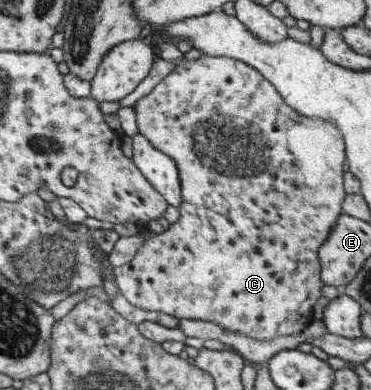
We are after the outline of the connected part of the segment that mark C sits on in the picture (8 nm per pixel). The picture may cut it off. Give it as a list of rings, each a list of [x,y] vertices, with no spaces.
[[[201,54],[194,60],[183,58],[173,70],[155,84],[149,93],[143,95],[132,106],[135,112],[135,126],[153,148],[169,156],[177,166],[181,188],[181,204],[177,207],[179,219],[161,234],[150,234],[144,238],[134,258],[119,267],[112,268],[112,276],[118,290],[129,304],[143,311],[163,312],[176,319],[204,320],[213,322],[230,332],[243,334],[254,340],[270,340],[277,336],[296,336],[312,321],[313,303],[321,295],[323,281],[317,251],[327,239],[335,220],[341,214],[341,204],[346,196],[343,188],[344,173],[341,166],[345,160],[344,140],[331,123],[317,118],[307,118],[287,106],[273,85],[248,64],[226,56]]]

